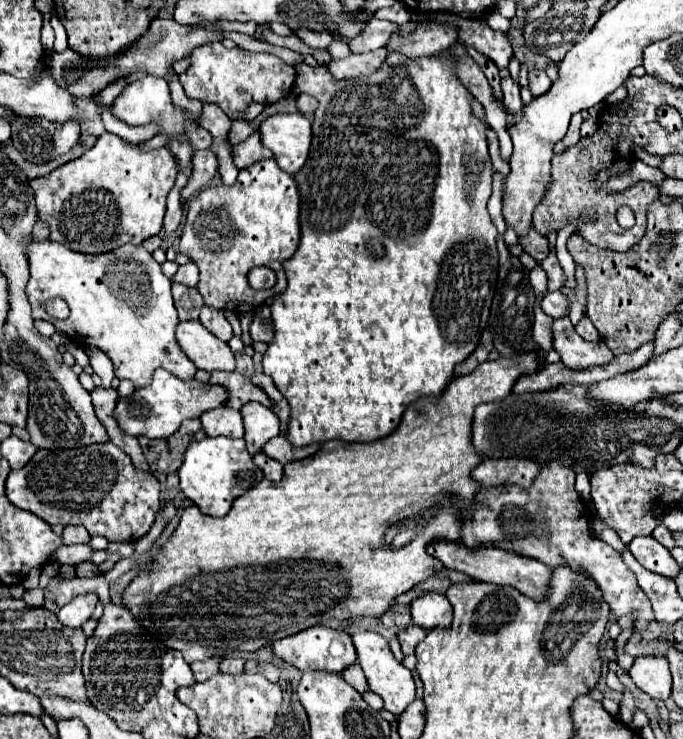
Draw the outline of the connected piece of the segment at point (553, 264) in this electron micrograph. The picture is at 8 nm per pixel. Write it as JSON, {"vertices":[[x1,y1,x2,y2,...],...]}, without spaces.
{"vertices":[[551,250,547,256,545,261,541,261,539,263,541,267,543,267,543,271,547,273,547,289,549,291,557,291,557,289,561,289,563,285,565,285,565,281,567,281,567,277,563,275,563,269,561,269,561,265,559,265,559,261,557,261,556,252]]}

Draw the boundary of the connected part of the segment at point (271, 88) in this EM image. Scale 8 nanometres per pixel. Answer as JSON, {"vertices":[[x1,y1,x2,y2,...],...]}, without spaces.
{"vertices":[[215,41,215,43,207,43,207,45,201,45,197,47,193,53,191,53,191,67,179,75,179,81,187,93,187,97,191,99,199,99,201,103,217,103,223,113,229,117,229,119,243,119,243,111,251,105,251,103,265,103,265,105,271,105,275,101,279,101,281,97,285,97,291,87,293,87,293,81,295,81,295,69,287,63,283,63,279,57,275,55,269,55,269,53,251,53,251,51,245,51,245,49,239,49,239,47,233,47,233,49,227,49,221,41]]}

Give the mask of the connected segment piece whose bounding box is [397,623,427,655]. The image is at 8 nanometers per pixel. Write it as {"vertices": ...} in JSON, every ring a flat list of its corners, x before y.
{"vertices":[[409,623,397,637,399,637,399,643,403,647,403,655,413,655,415,653,415,647,417,643,427,635,425,629,419,629,419,625,415,623]]}

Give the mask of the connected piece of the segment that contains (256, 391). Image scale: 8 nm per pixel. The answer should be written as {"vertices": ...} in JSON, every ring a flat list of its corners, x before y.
{"vertices":[[213,371,209,381,227,387,227,391,229,391,227,407,231,407,231,409,241,409,245,403,251,403,251,401,263,403,265,407,273,407,271,399,265,395,265,391,259,389,257,385,253,385,249,377,243,377,237,371,231,371,231,373,227,373,227,371]]}

